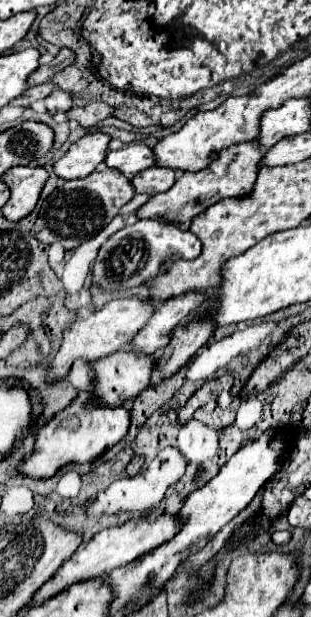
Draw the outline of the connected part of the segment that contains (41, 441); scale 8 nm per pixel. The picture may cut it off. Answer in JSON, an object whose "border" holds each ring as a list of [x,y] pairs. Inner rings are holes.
{"border":[[[79,392],[73,402],[57,412],[37,434],[35,450],[27,456],[19,472],[31,478],[49,478],[53,476],[63,464],[71,462],[93,462],[101,456],[107,448],[121,442],[129,430],[131,414],[125,406],[121,408],[103,408],[103,404],[91,404],[91,392]]]}

